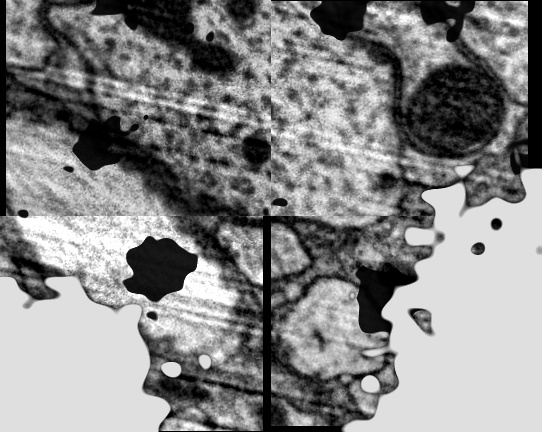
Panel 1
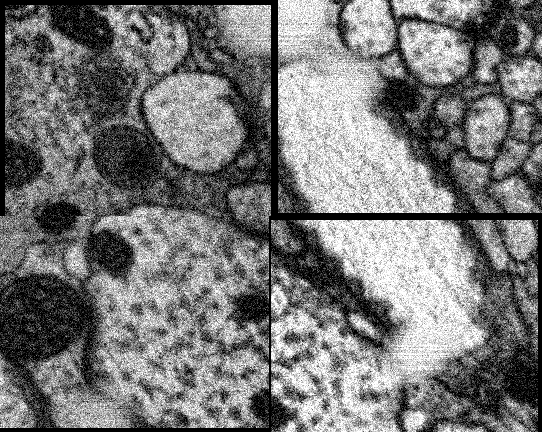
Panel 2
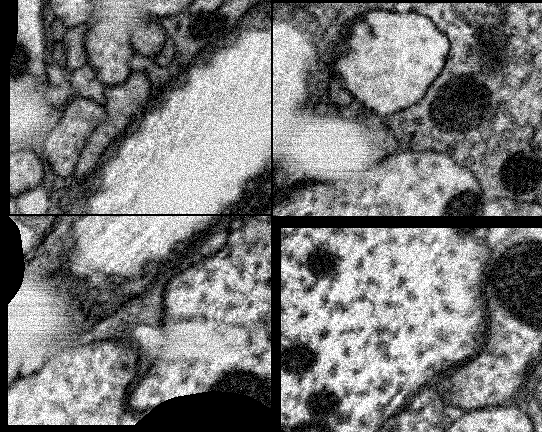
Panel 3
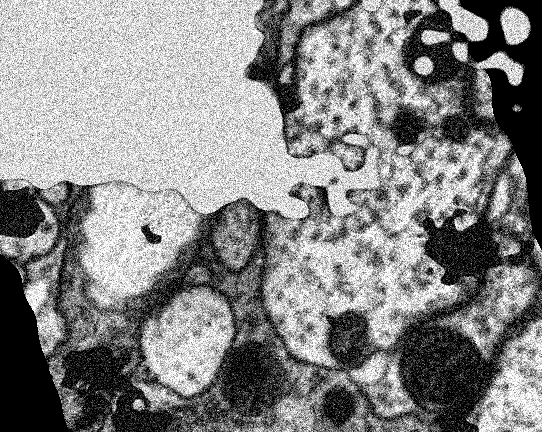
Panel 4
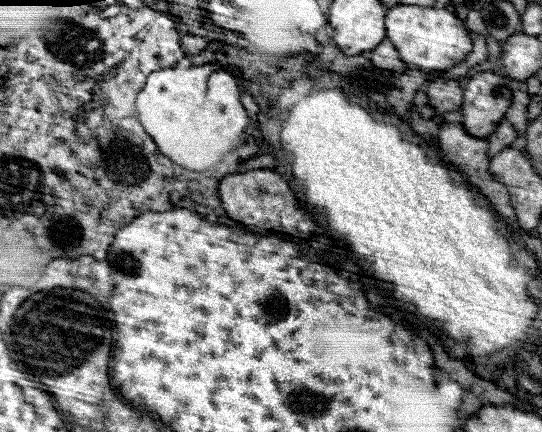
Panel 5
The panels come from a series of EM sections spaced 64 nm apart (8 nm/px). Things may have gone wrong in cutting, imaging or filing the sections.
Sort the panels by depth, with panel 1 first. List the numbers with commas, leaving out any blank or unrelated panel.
1, 5, 3, 2, 4

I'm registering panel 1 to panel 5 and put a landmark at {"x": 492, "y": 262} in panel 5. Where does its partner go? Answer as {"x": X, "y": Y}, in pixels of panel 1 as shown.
{"x": 47, "y": 215}

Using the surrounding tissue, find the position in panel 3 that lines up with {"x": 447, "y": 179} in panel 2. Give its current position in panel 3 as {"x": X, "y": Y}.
{"x": 149, "y": 107}

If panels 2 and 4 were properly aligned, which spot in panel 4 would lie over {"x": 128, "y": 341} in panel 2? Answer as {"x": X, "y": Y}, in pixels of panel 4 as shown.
{"x": 418, "y": 280}

